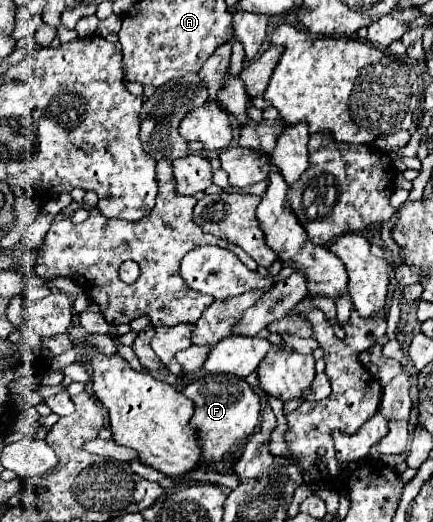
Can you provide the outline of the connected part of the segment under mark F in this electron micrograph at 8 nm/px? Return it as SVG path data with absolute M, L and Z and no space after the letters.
M204 375L190 383L182 393L194 401L194 417L190 423L198 435L202 451L200 465L210 467L224 461L226 455L238 451L244 441L248 441L260 423L260 397L240 377Z

